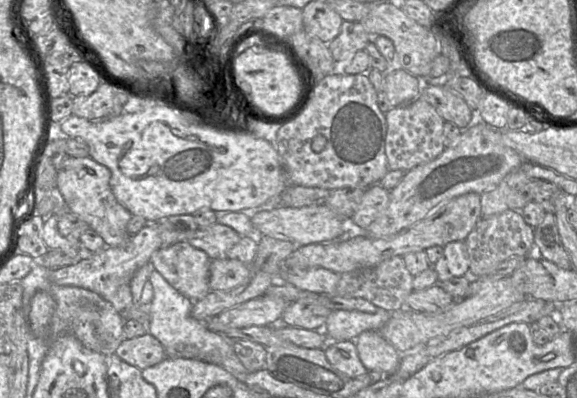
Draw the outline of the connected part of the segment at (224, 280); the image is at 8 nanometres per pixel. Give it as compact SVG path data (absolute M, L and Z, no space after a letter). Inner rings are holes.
M216 259L210 264L209 287L212 291L227 291L246 283L251 265L236 259Z

